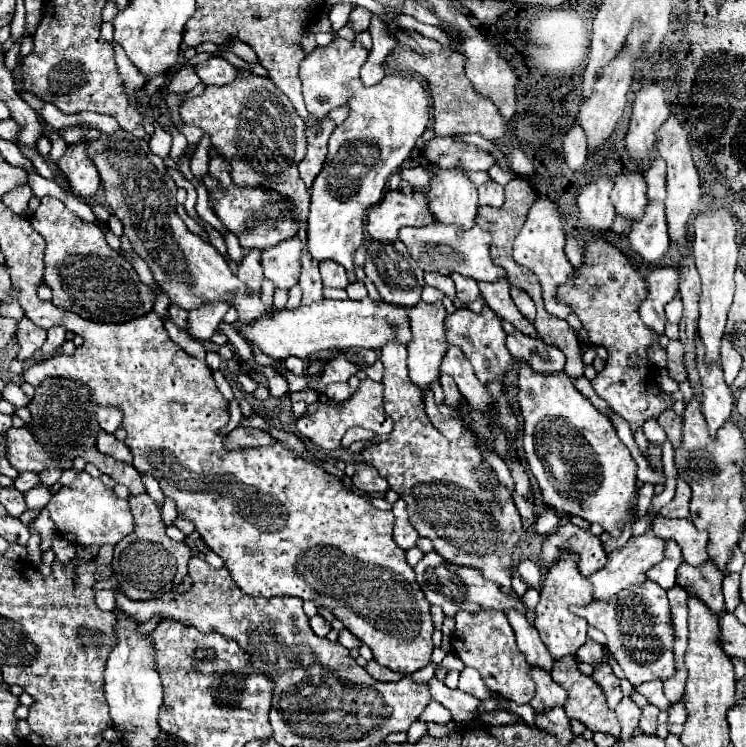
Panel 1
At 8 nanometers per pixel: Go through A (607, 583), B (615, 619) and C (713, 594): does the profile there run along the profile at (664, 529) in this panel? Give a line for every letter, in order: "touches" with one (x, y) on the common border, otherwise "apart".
A: touches (657, 535)
B: apart
C: touches (693, 565)

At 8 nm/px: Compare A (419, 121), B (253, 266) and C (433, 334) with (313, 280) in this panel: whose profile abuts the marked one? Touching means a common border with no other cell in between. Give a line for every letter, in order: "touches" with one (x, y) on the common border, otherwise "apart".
A: touches (310, 254)
B: apart
C: apart

